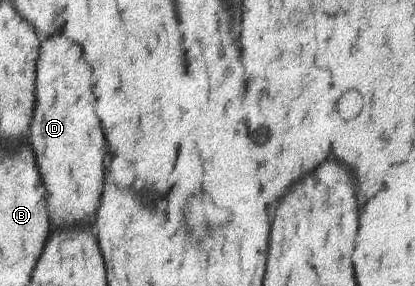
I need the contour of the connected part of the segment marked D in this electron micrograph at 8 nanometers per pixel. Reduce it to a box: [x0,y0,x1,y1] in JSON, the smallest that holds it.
[32,35,108,227]

